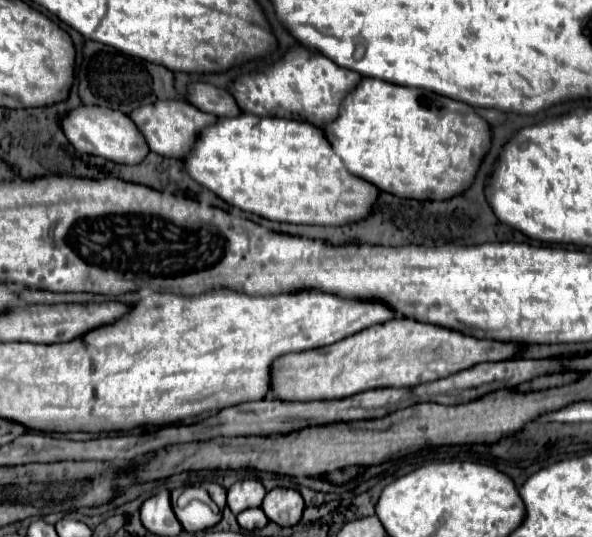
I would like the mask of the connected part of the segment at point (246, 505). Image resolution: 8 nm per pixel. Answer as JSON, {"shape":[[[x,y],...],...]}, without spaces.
{"shape":[[[243,479],[243,481],[237,481],[237,483],[231,485],[231,489],[227,493],[227,505],[237,515],[237,513],[241,513],[245,509],[261,507],[265,493],[267,491],[265,491],[261,481],[257,481],[257,479]]]}

